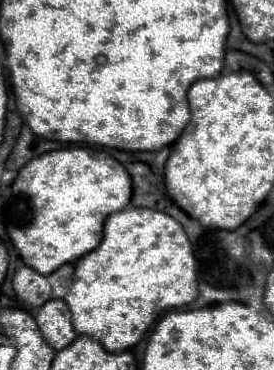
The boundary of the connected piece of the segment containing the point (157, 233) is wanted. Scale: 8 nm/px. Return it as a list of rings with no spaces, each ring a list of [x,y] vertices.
[[[123,208],[107,218],[101,246],[77,262],[73,284],[65,296],[65,302],[69,304],[77,332],[99,340],[109,352],[121,352],[136,345],[163,310],[185,307],[197,298],[197,272],[192,244],[177,220],[149,208]]]

